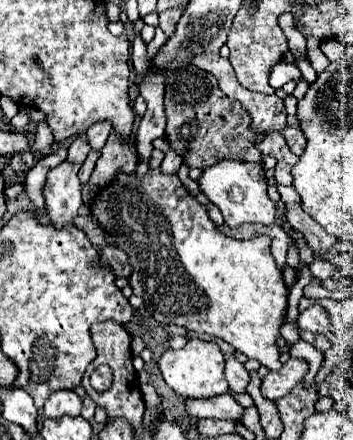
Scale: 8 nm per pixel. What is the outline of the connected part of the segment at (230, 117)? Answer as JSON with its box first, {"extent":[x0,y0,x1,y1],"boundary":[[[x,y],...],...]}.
{"extent":[165,67,263,169],"boundary":[[[185,67],[167,75],[165,85],[165,117],[167,141],[171,149],[183,157],[189,169],[207,169],[219,159],[239,159],[263,163],[263,155],[255,149],[255,133],[249,129],[249,115],[239,101],[229,99],[217,85],[215,77],[199,67]]]}

